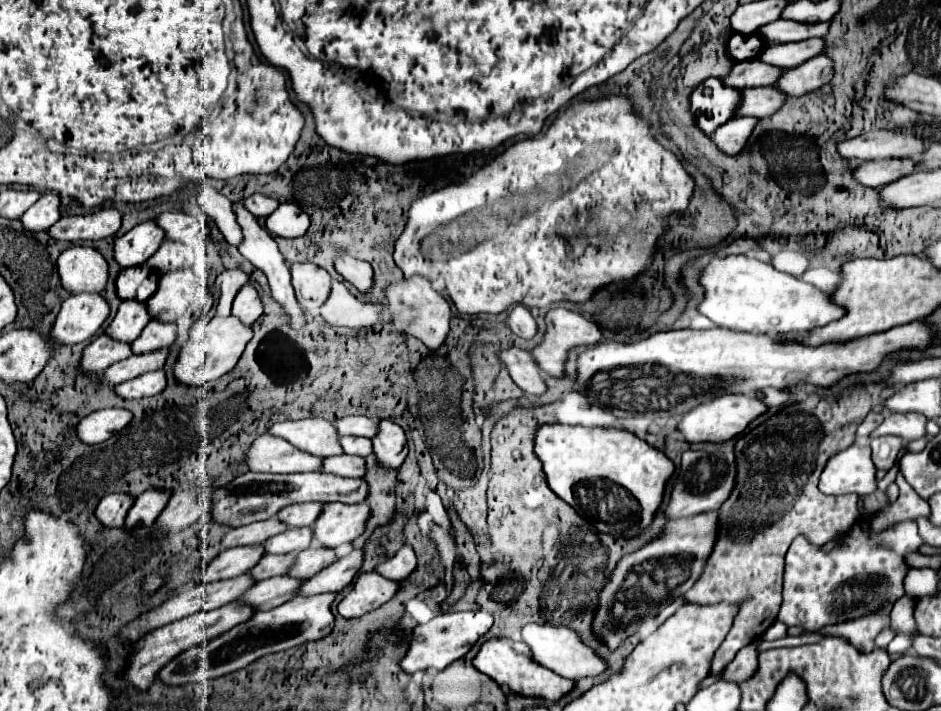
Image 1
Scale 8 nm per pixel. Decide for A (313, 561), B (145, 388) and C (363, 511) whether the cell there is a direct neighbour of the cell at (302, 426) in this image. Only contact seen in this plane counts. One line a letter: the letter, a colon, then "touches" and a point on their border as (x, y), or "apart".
A: apart
B: apart
C: apart

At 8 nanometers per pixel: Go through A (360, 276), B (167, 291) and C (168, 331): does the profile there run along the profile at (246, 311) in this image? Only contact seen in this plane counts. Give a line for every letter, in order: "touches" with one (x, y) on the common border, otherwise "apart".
A: apart
B: apart
C: apart

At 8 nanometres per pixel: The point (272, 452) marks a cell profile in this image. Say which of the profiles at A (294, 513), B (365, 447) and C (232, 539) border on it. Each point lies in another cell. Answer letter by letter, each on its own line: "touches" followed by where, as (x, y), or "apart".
A: apart
B: apart
C: apart

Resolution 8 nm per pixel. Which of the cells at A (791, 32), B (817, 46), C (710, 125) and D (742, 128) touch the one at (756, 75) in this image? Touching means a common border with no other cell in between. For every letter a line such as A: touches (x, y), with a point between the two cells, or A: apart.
A: apart
B: touches (770, 64)
C: touches (730, 86)
D: apart

